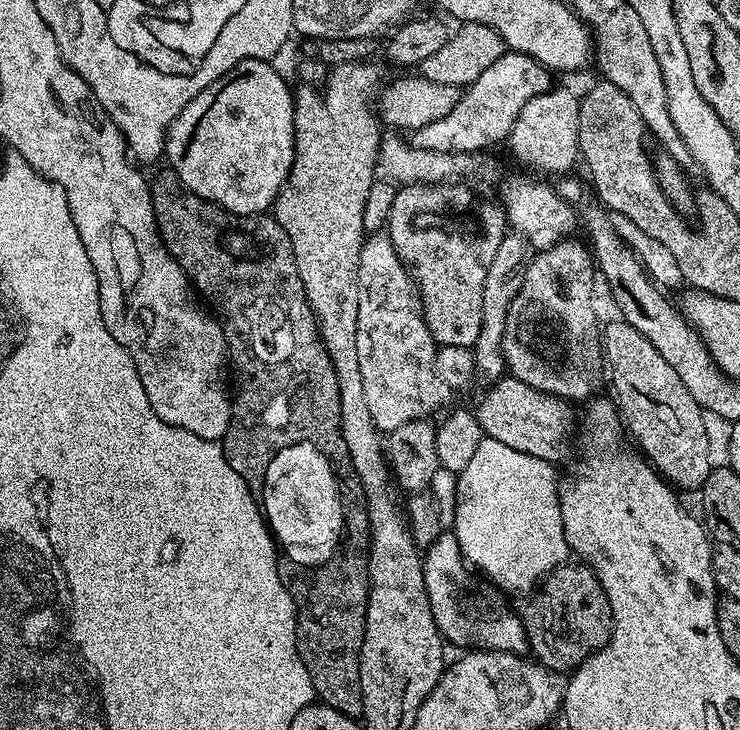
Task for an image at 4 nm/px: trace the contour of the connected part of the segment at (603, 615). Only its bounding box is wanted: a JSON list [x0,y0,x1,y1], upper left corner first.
[522,562,612,674]

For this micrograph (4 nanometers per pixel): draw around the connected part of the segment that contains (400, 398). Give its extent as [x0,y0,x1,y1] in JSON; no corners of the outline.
[355,233,448,432]

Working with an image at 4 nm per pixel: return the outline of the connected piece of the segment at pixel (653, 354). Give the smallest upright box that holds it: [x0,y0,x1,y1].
[602,318,712,491]

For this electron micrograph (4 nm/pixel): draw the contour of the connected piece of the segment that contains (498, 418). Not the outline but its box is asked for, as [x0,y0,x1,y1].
[474,374,574,462]

